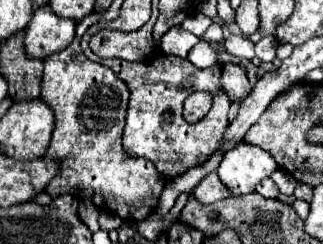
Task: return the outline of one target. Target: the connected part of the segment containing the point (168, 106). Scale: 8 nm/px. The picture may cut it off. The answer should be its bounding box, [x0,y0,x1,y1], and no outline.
[102,54,230,178]

